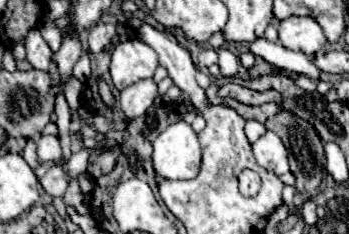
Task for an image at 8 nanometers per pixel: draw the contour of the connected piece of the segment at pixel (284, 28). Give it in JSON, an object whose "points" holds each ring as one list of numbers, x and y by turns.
{"points":[[287,17,279,21,279,41,287,49,305,55,313,55,327,45,325,33,321,33,321,25,313,17]]}

